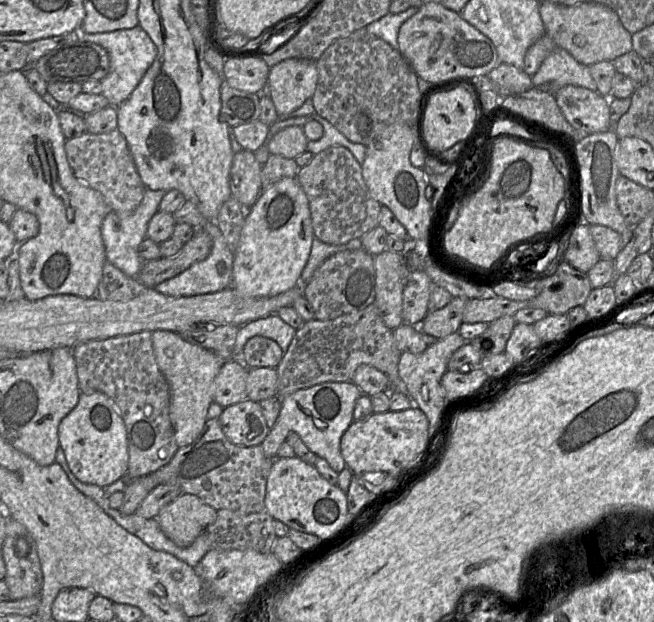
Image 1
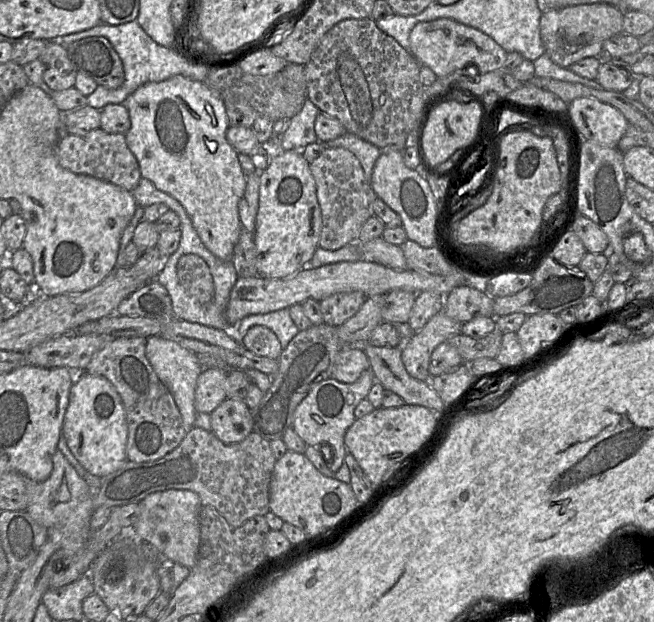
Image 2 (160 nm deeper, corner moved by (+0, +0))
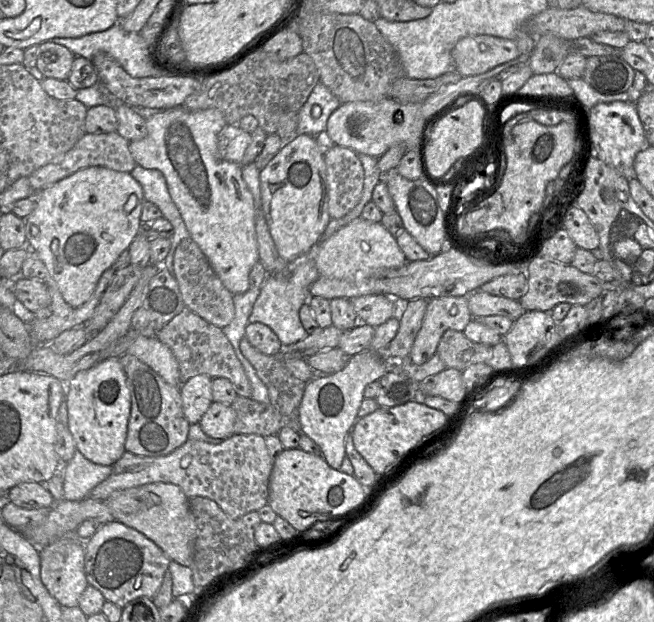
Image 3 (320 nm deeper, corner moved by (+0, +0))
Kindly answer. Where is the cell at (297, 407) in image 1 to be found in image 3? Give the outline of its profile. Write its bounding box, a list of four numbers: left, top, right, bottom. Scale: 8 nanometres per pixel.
[299,349,397,470]

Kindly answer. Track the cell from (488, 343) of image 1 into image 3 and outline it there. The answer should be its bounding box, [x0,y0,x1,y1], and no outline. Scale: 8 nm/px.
[436,330,493,371]

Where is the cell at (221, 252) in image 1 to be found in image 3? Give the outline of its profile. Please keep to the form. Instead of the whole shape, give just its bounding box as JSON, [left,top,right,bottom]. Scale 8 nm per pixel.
[131,165,190,275]

